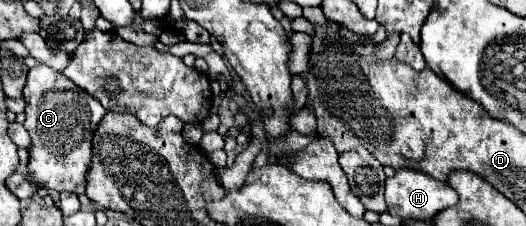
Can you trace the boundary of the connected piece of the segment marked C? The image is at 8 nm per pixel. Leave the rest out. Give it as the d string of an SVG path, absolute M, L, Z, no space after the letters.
M39 64L29 70L27 74L27 84L23 88L23 98L27 102L25 106L25 128L31 136L31 148L29 148L29 164L27 164L27 176L33 184L43 186L47 190L55 192L75 192L83 194L85 184L87 184L87 174L91 170L91 140L93 132L99 126L101 118L105 116L105 108L87 92L83 92L77 84L67 80L59 72L51 72L51 68Z

